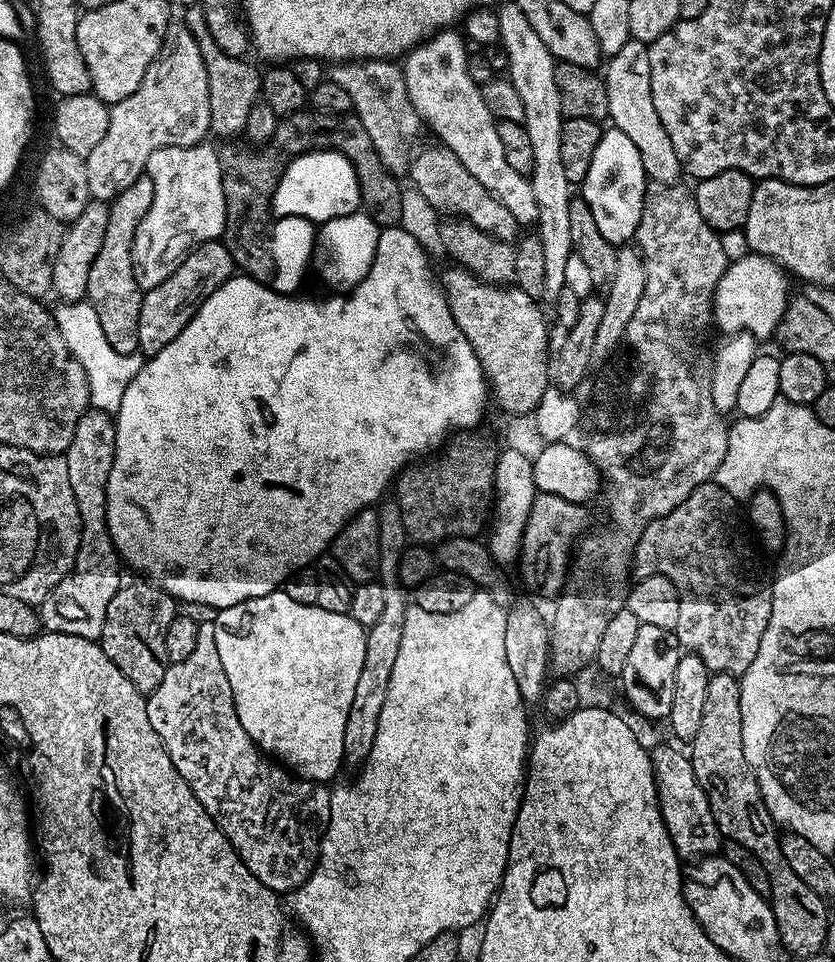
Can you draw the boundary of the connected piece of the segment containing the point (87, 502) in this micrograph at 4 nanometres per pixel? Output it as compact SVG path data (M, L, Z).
M89 410L78 418L78 427L67 452L63 453L70 470L70 486L74 490L74 502L78 502L80 515L80 545L76 561L67 578L58 582L54 590L38 606L40 623L49 632L74 634L78 638L99 641L110 598L122 587L120 567L122 561L110 538L106 518L106 494L110 470L116 453L116 422L106 412Z

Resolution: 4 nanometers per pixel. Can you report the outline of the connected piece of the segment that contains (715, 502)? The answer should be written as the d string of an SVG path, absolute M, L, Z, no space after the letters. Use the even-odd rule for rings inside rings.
M715 482L698 485L674 510L657 516L642 530L634 553L634 572L637 577L665 576L674 582L680 599L674 631L681 649L702 658L709 673L728 672L739 678L754 662L754 654L758 654L758 642L762 642L772 609L772 585L769 577L764 577L764 568L752 549L754 540L746 527L741 505L739 508L736 504L739 504L737 497Z

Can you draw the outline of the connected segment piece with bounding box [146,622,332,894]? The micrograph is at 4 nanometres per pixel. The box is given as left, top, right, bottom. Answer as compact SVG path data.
M211 622L200 624L194 651L182 658L182 662L165 668L162 682L158 682L156 689L147 697L146 707L150 726L154 726L158 738L164 743L173 768L190 785L200 805L224 832L245 866L277 894L291 894L301 888L320 859L320 839L330 818L332 794L329 785L307 778L296 778L293 784L284 780L285 769L273 763L257 748L250 734L242 730L230 681L226 679L226 670L222 670L218 646L214 646L214 626Z

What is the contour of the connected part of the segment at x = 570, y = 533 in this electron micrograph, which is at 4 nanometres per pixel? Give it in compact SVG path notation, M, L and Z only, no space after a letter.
M537 492L530 506L530 518L526 522L518 557L520 576L530 591L536 592L541 588L549 598L560 595L570 568L570 549L585 531L584 511L581 505L566 502L566 498L558 498L549 492Z

